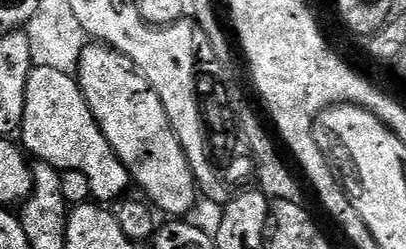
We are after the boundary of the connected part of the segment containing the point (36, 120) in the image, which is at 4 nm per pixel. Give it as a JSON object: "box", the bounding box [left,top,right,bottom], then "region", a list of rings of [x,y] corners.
{"box":[22,66,132,203],"region":[[[35,66],[32,69],[25,88],[22,138],[22,149],[32,159],[48,162],[60,172],[76,170],[83,173],[89,180],[92,199],[100,203],[114,203],[124,197],[128,193],[127,186],[132,185],[130,172],[105,140],[93,112],[89,112],[89,104],[79,90],[78,81],[65,72],[57,72],[57,68]]]}

